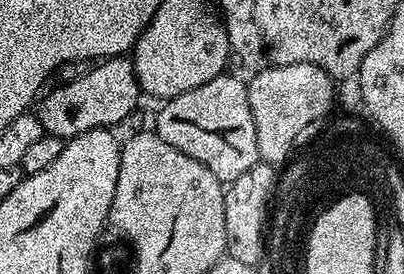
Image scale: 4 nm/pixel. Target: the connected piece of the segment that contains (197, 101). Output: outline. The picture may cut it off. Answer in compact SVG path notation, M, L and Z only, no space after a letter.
M230 74L217 75L196 89L188 89L188 93L165 100L152 124L160 141L168 141L172 149L180 149L180 153L192 157L192 161L200 161L223 185L236 181L236 177L260 161L246 83Z

